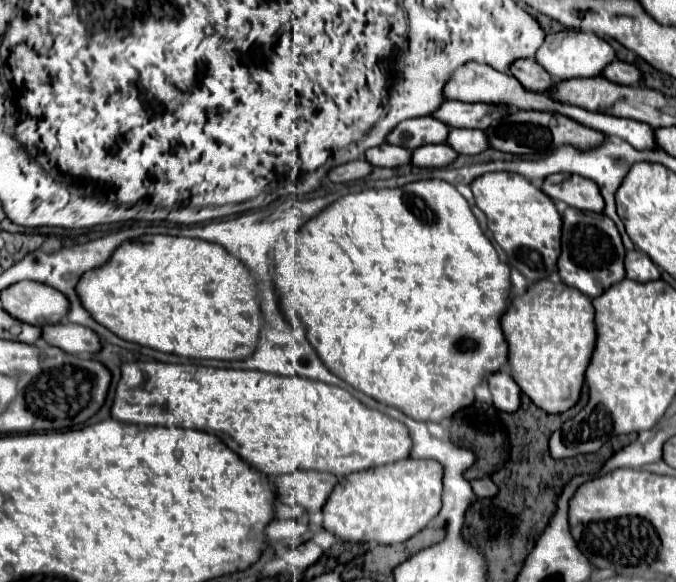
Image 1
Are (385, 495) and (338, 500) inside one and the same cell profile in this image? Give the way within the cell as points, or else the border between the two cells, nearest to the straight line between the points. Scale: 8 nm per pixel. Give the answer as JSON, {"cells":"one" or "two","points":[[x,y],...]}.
{"cells":"one","points":[[357,499],[343,496]]}

